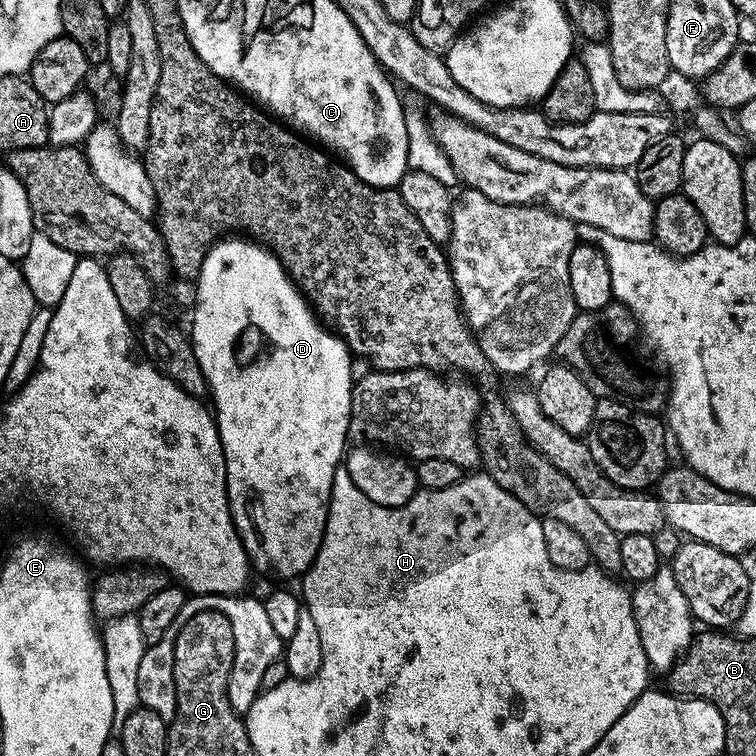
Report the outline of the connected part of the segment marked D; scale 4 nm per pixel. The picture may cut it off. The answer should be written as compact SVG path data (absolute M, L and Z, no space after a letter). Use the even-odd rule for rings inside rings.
M220 238L215 241L209 247L208 251L204 254L204 261L200 267L199 276L195 277L194 285L196 290L196 298L194 301L194 307L196 309L192 312L192 332L190 328L190 339L194 346L194 354L198 358L198 366L202 366L202 374L206 378L208 383L208 390L210 393L210 404L214 409L214 415L216 418L216 429L220 435L220 441L222 442L222 450L224 451L224 461L226 462L226 482L228 483L228 505L232 511L232 520L236 523L236 529L240 535L240 540L244 544L244 549L248 551L248 558L253 569L256 568L260 572L269 572L272 576L296 576L296 578L303 577L307 572L309 566L314 562L314 558L318 554L318 550L322 546L322 538L324 537L324 531L326 530L326 518L328 517L328 507L330 506L330 498L332 497L332 487L334 486L334 474L337 468L341 467L342 461L346 456L346 437L348 434L348 419L350 418L350 406L352 405L352 386L354 383L354 375L352 376L352 363L354 363L354 357L351 352L348 351L348 345L336 335L335 332L329 330L318 319L313 307L304 299L304 293L296 287L292 277L289 276L287 270L281 266L279 258L272 252L269 252L263 244L257 244L255 240L251 238L243 238L244 240L224 240L228 238Z

